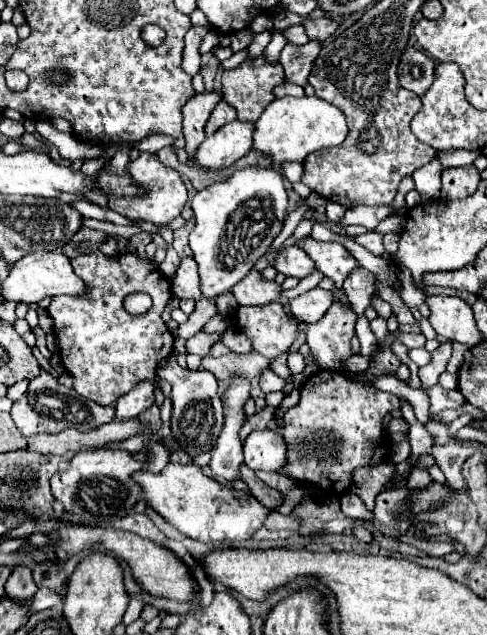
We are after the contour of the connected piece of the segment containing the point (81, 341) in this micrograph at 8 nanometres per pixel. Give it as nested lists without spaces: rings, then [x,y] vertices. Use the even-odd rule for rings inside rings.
[[[92,252],[88,256],[80,256],[72,260],[74,270],[82,280],[90,286],[90,292],[84,298],[72,296],[56,296],[48,306],[50,316],[54,318],[54,334],[60,348],[60,358],[64,368],[74,378],[74,392],[96,402],[102,406],[112,406],[122,394],[132,390],[140,380],[154,376],[158,364],[172,354],[174,350],[174,336],[168,334],[168,326],[162,320],[162,312],[170,298],[170,282],[158,270],[152,270],[148,262],[138,260],[132,254],[124,254],[118,258],[108,258],[102,252]],[[146,292],[152,296],[154,306],[146,314],[130,314],[124,310],[124,300],[128,294]]]

